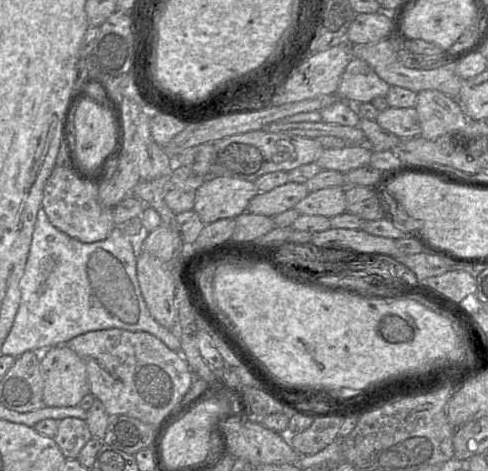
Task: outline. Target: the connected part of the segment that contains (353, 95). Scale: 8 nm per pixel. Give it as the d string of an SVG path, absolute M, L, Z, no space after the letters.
M353 58L341 77L337 94L346 102L367 103L376 97L386 96L390 87L367 62Z

